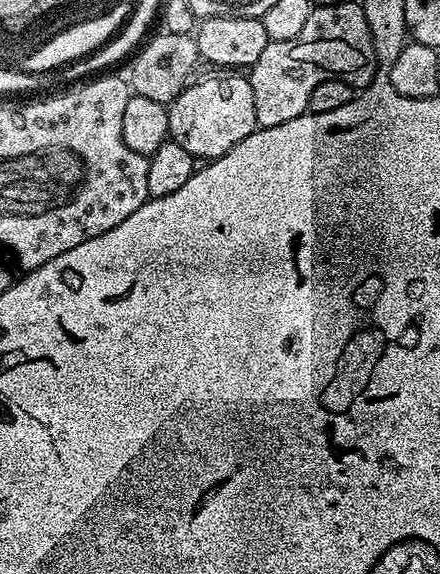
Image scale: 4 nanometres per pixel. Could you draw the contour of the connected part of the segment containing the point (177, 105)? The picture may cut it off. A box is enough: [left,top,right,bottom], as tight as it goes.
[168,74,258,162]

